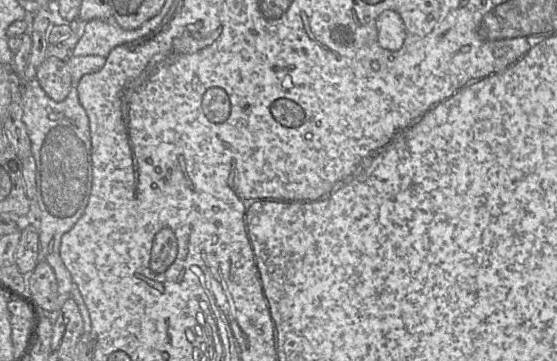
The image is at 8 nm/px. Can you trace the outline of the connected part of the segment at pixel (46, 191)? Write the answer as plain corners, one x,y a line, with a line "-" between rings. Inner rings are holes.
71,55
64,61
72,76
72,87
63,101
51,99
36,79
23,83
22,96
23,122
30,138
36,172
36,195
29,201
27,218
39,235
39,261
46,261
53,269
60,295
70,294
75,287
59,254
61,239
84,215
93,197
89,118
79,101
77,85
83,75
101,70
106,57

